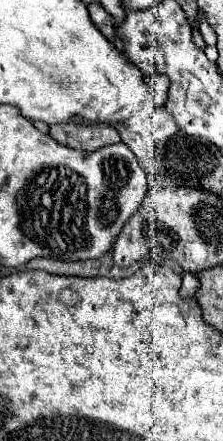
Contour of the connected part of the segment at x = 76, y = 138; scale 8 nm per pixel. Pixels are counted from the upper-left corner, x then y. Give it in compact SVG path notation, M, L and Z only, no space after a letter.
M73 121L51 127L49 135L61 145L81 151L97 151L105 145L113 145L121 141L115 127L107 127L107 125L85 127L85 123L73 123Z

